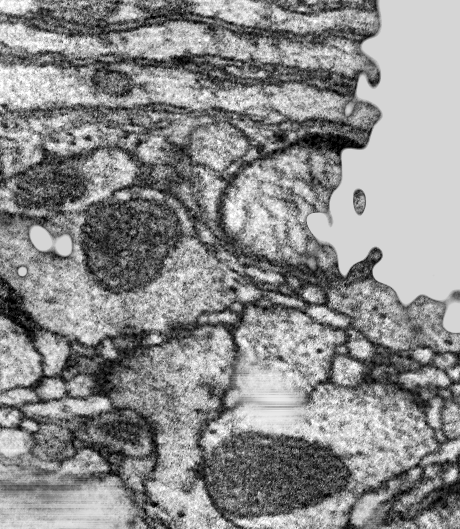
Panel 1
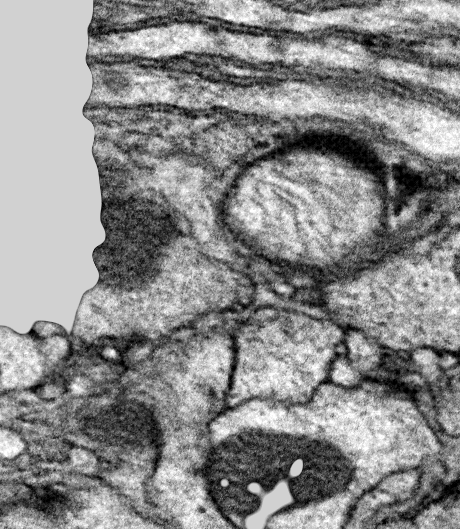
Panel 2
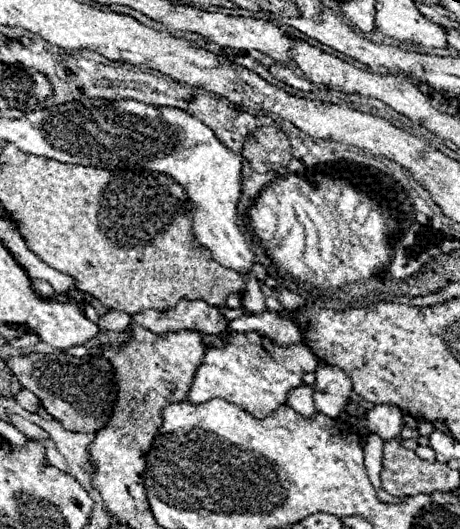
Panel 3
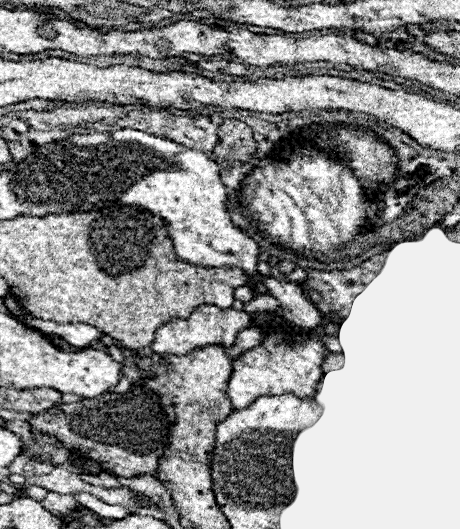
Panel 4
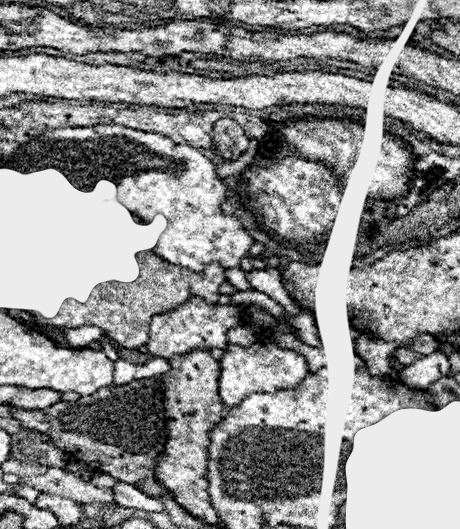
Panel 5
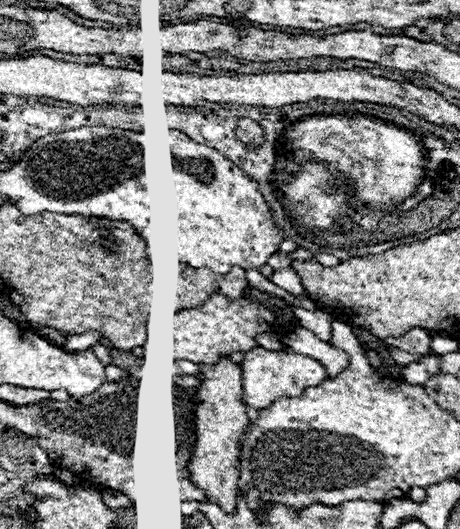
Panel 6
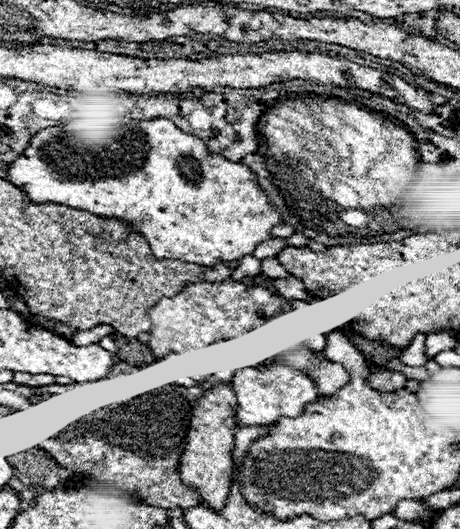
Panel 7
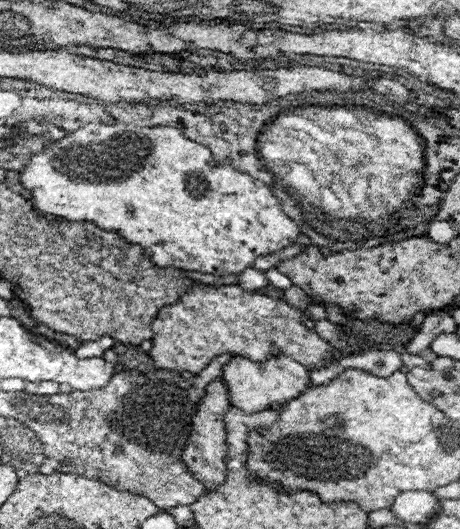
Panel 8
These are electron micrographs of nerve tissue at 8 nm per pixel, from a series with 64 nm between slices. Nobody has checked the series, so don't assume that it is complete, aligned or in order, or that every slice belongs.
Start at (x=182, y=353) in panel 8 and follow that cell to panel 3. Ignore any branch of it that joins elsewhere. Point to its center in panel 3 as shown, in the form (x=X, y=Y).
(x=187, y=316)

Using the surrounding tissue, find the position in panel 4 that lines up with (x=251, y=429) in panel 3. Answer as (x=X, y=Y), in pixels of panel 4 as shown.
(x=300, y=415)

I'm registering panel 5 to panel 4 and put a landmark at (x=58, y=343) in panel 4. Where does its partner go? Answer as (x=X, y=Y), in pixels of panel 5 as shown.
(x=56, y=343)

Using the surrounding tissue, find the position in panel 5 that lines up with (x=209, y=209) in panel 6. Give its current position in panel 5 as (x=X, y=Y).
(x=183, y=207)

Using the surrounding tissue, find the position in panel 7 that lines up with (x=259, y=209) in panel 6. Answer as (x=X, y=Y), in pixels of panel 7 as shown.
(x=244, y=199)

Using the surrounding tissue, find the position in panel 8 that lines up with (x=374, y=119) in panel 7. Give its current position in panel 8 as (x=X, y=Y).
(x=376, y=125)

